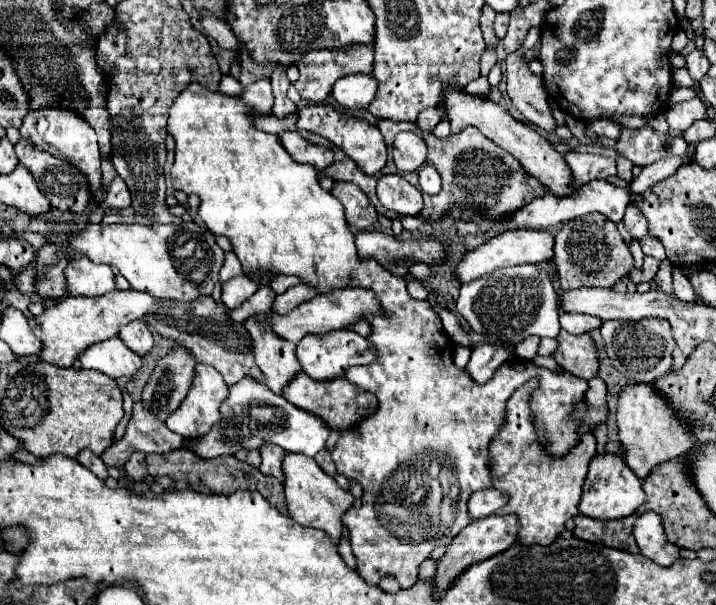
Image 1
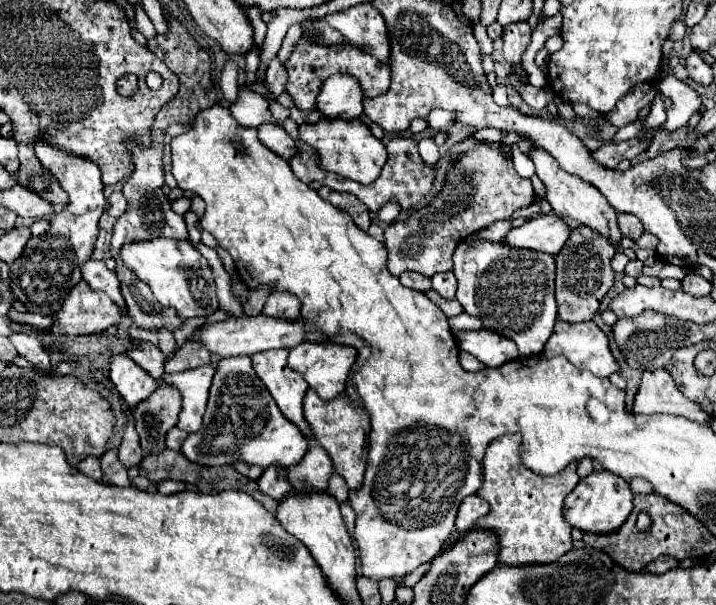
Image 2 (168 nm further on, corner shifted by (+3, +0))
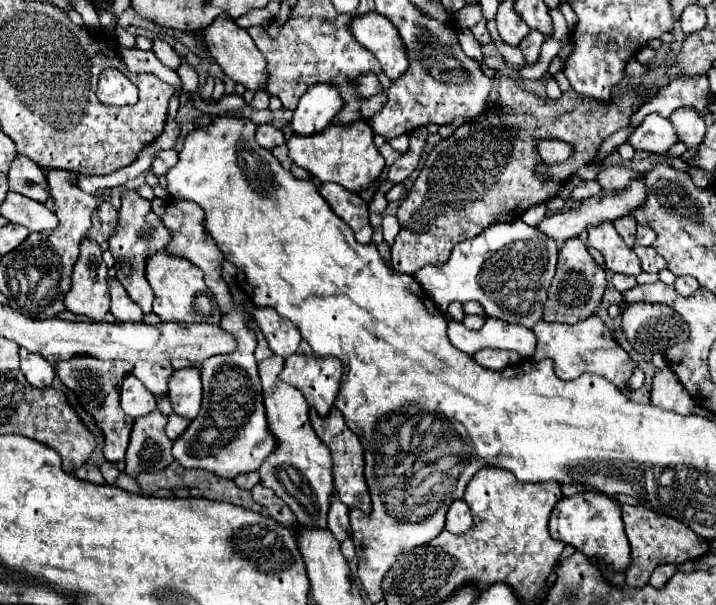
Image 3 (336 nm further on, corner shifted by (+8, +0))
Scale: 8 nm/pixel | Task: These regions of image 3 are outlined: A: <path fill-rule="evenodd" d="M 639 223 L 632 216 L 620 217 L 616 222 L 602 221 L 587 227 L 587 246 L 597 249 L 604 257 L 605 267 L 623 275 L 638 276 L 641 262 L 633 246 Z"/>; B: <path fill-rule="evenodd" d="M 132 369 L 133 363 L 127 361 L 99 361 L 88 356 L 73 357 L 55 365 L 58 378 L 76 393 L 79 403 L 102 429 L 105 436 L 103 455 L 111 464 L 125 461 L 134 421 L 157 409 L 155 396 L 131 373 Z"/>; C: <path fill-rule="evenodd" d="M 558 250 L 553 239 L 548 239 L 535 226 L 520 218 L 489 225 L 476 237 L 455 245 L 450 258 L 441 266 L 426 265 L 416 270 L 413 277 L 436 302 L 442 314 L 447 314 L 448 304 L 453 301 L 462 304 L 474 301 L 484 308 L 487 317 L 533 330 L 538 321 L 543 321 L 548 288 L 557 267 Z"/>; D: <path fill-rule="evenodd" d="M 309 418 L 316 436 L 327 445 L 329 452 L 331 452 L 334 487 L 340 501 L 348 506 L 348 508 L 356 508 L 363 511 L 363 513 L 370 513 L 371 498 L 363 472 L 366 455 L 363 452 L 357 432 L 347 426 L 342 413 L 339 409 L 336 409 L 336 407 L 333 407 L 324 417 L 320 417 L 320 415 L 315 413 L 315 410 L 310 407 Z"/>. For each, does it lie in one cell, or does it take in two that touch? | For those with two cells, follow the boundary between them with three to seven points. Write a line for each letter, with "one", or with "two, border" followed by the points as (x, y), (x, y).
A: two, border (613, 222), (615, 230), (632, 247)
B: two, border (130, 373), (128, 372), (121, 379), (118, 387), (118, 397), (120, 407), (134, 420)
C: one
D: one

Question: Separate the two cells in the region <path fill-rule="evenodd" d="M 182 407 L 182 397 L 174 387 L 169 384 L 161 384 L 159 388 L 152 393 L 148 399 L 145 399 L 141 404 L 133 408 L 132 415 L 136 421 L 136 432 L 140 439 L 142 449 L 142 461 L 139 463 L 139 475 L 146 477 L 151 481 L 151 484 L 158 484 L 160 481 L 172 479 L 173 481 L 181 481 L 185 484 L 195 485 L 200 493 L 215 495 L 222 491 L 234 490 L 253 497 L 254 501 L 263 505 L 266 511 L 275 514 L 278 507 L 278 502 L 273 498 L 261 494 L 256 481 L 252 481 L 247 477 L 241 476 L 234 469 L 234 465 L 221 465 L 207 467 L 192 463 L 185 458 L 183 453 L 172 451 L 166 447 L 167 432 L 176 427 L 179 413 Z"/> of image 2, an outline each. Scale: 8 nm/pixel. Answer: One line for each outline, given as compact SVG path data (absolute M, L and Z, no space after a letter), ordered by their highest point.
M163 383L152 396L133 408L142 458L166 452L167 432L176 427L181 407L182 397L177 389Z
M172 449L166 450L166 452L159 454L151 454L145 458L142 458L141 463L139 463L139 475L146 477L151 481L151 484L158 484L160 481L172 479L173 481L181 481L185 484L195 485L200 493L215 495L221 493L222 491L234 490L246 495L253 497L254 501L258 504L263 505L266 511L275 514L275 510L278 507L278 502L274 501L273 498L261 494L259 491L256 481L252 481L247 477L241 476L234 469L234 465L221 465L207 467L204 465L198 465L198 463L192 463L189 459L185 458L183 453L178 451L172 451Z

